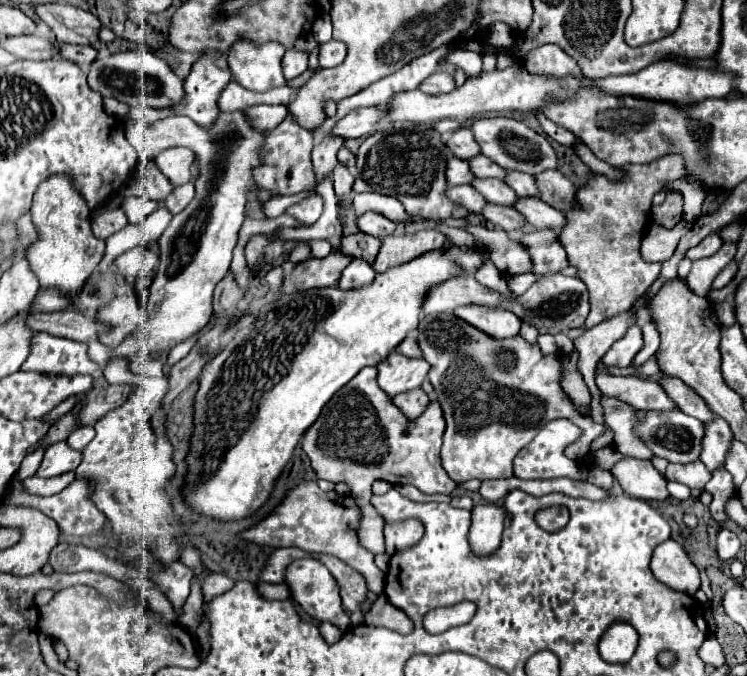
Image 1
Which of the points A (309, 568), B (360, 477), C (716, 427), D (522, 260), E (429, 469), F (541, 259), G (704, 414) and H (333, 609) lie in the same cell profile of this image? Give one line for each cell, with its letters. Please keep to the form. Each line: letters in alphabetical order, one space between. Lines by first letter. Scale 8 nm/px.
A H
B E
C
D
F
G

